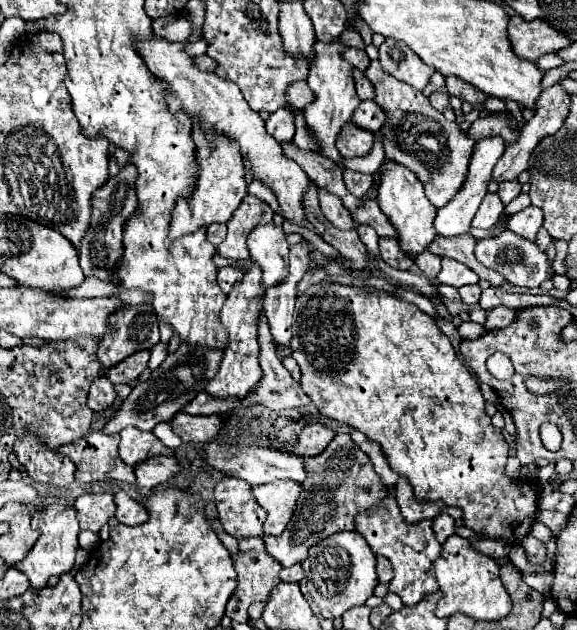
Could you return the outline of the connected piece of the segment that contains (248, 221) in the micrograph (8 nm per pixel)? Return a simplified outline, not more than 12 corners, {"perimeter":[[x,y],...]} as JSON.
{"perimeter":[[247,194],[227,222],[217,252],[229,260],[249,260],[247,236],[269,224],[273,210]]}

